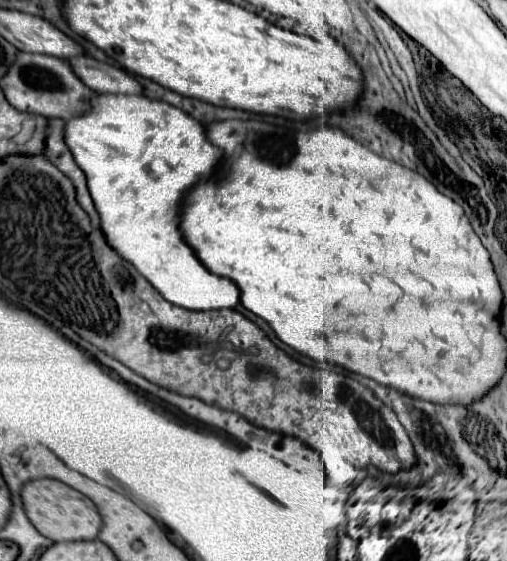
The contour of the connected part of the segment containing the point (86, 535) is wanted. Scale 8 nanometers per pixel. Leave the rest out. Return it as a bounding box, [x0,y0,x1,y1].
[21,479,103,541]

